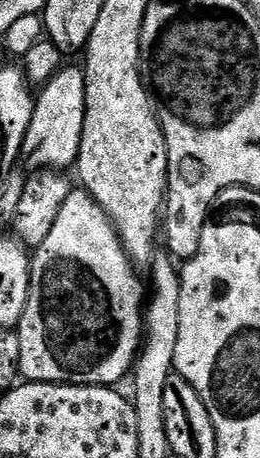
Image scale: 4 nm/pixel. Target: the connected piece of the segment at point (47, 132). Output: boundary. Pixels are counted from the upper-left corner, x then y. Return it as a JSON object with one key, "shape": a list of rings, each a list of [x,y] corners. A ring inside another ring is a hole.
{"shape":[[[62,65],[60,72],[36,95],[31,124],[27,128],[24,157],[29,157],[28,169],[49,172],[54,168],[72,167],[79,156],[85,119],[85,72],[80,65]]]}

